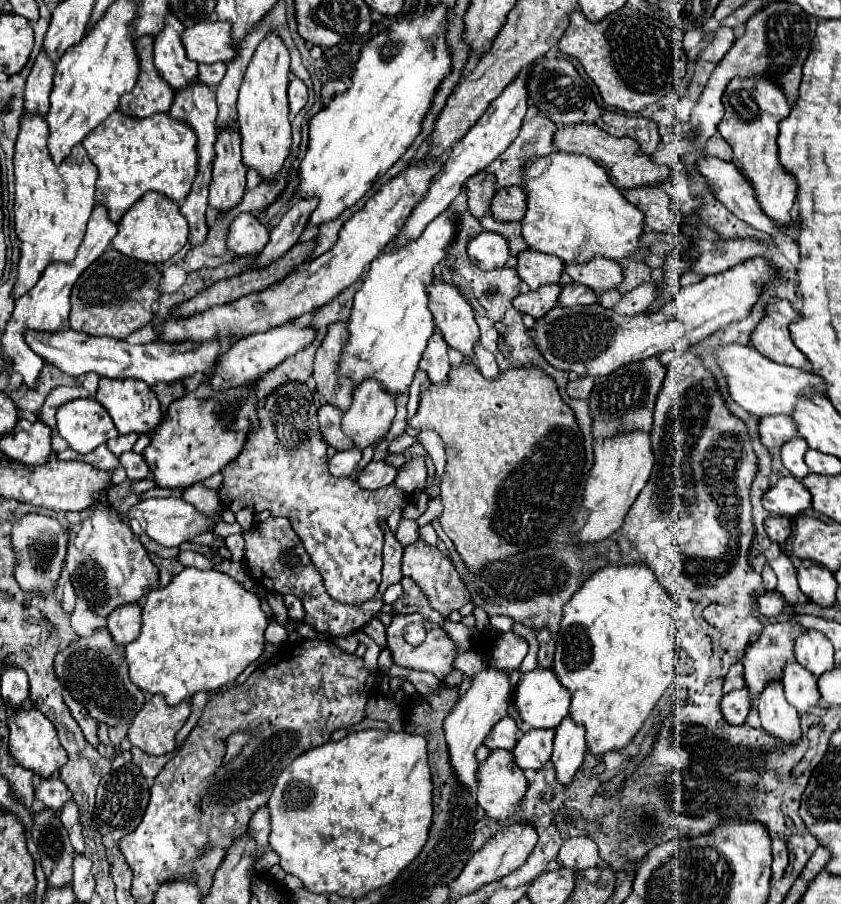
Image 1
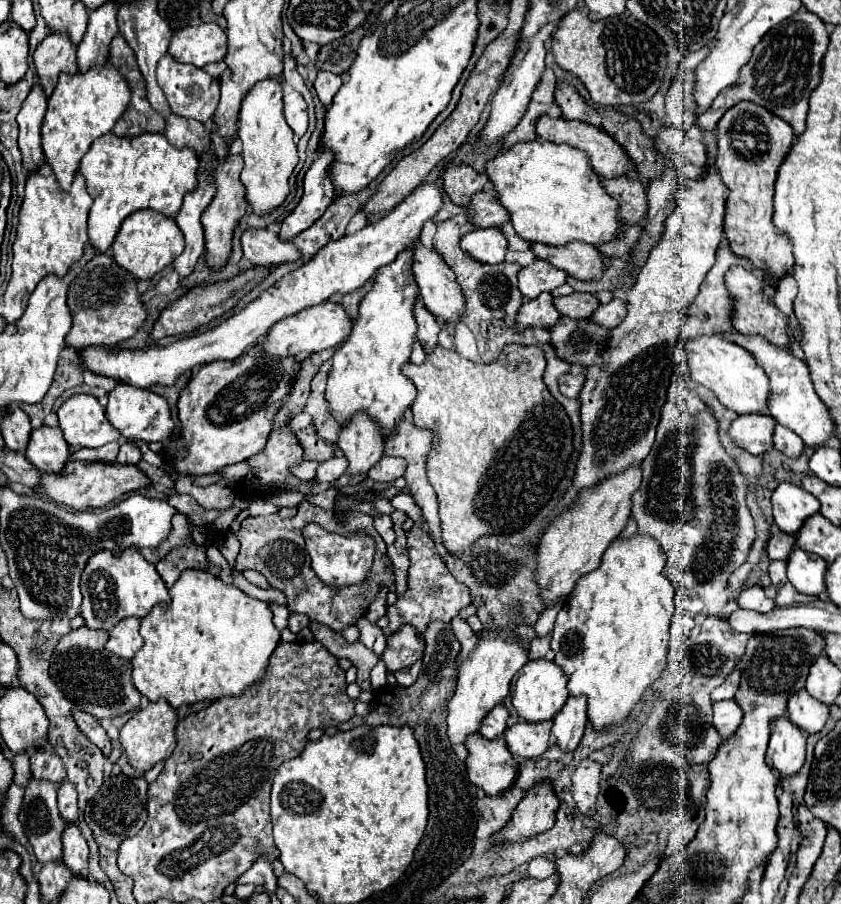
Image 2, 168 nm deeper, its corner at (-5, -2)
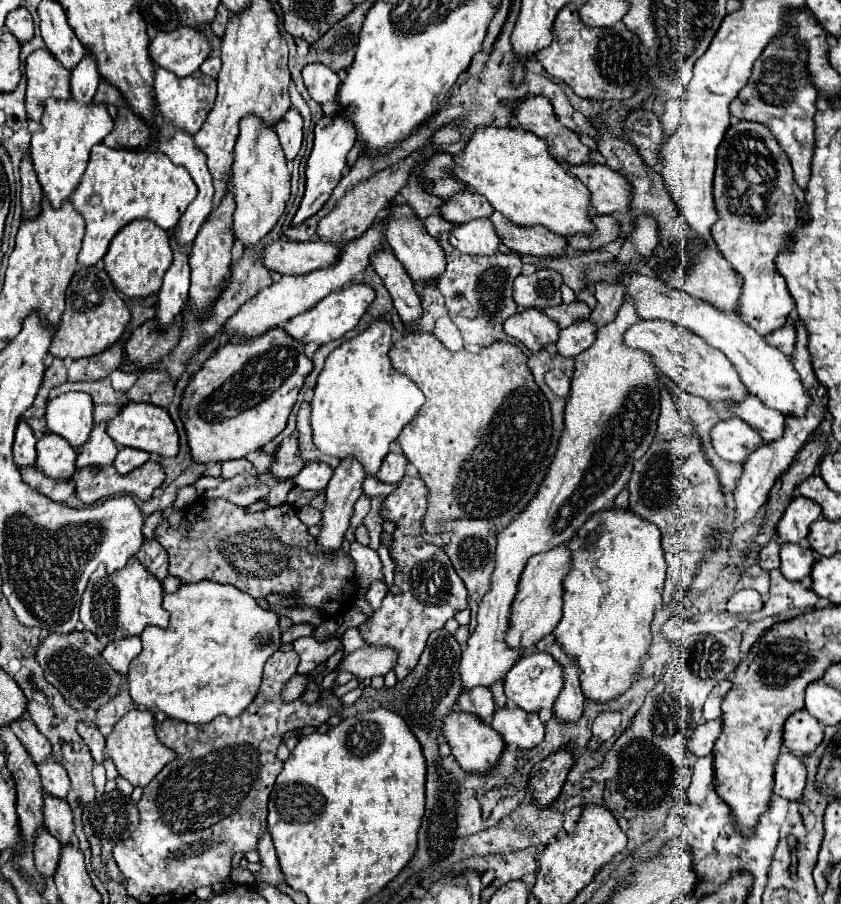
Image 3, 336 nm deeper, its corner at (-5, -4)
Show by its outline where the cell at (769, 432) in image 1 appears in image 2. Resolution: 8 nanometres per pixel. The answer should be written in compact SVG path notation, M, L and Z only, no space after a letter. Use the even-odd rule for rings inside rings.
M742 414L728 428L728 436L736 442L736 446L754 456L760 456L774 446L772 434L774 418L760 414Z

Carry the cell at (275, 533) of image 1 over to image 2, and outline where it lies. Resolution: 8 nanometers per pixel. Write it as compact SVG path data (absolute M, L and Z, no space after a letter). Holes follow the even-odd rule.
M302 502L294 518L280 518L278 514L272 514L272 516L248 516L246 520L242 520L240 530L234 534L240 540L240 552L236 556L234 570L244 572L248 568L264 574L272 588L284 592L286 608L290 612L306 614L312 622L320 622L330 630L340 632L346 626L356 624L356 620L364 616L368 604L374 600L374 596L382 586L394 584L394 572L386 570L384 562L380 562L382 558L376 558L374 566L370 568L370 578L362 584L338 588L320 582L314 570L310 568L310 558L306 556L304 550L302 528L310 522L308 514L332 514L332 512L312 506L310 502Z

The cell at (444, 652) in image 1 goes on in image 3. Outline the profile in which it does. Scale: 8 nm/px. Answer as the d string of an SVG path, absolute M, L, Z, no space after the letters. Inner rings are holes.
M366 644L360 650L348 654L340 662L340 670L348 670L356 674L360 680L374 678L374 676L386 676L390 670L394 670L398 660L398 650L390 646L372 646Z

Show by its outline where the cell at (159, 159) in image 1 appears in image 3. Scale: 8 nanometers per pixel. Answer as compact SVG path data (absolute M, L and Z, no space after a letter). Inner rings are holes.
M98 144L92 148L88 168L70 198L74 208L78 208L86 220L86 234L78 262L94 266L106 254L114 234L132 220L148 218L160 228L172 230L188 204L196 198L196 188L186 168L172 164L172 160L162 152L122 150Z

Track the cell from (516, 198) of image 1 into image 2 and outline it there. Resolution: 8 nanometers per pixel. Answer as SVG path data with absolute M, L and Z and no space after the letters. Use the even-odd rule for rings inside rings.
M482 190L474 194L470 204L466 206L466 214L470 218L470 224L474 224L476 228L498 228L510 220L504 206L498 202L494 190Z

